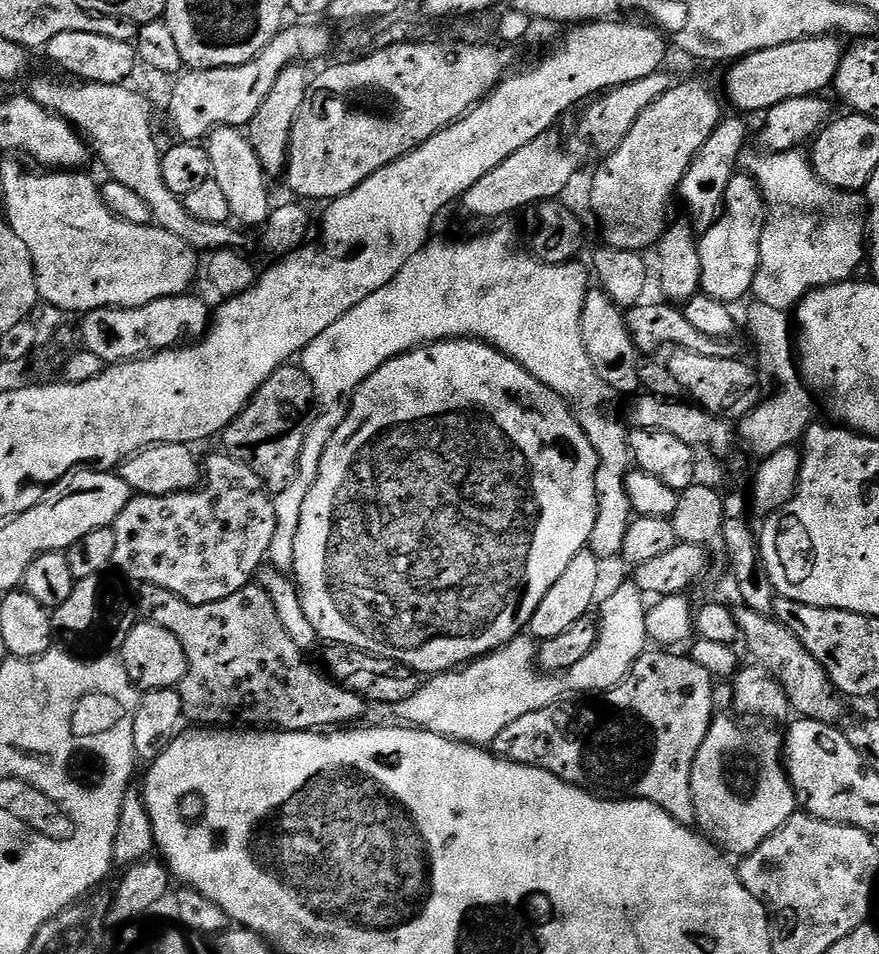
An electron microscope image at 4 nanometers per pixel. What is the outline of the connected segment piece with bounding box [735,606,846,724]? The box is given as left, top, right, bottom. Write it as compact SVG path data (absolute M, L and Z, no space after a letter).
M745 606L737 607L735 614L742 644L748 647L749 654L756 659L753 661L765 668L786 690L789 709L797 717L806 720L821 720L823 724L840 722L844 716L845 697L837 692L826 670L810 655L806 646L802 646L802 642L798 642L798 638L774 618Z

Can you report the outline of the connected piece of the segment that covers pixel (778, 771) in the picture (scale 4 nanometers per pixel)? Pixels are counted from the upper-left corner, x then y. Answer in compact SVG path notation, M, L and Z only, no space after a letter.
M720 714L713 719L706 734L706 742L702 742L702 750L698 750L698 758L694 760L690 786L699 831L729 857L743 858L758 850L758 846L762 846L762 842L766 842L770 834L774 834L783 824L787 824L798 801L792 783L788 780L782 755L783 735L772 729L775 727L764 724L757 725L758 728L746 728L736 722L735 715L732 716Z

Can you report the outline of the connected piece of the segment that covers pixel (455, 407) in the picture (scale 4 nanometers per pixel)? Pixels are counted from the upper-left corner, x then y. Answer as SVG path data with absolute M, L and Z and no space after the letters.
M439 340L437 344L425 344L423 348L394 357L356 387L346 418L334 438L330 438L330 446L322 454L318 478L302 505L298 538L294 538L292 572L310 626L329 645L349 644L372 656L410 666L421 674L450 672L495 652L527 629L534 610L538 610L538 602L546 598L546 590L562 578L574 554L589 547L598 511L596 471L599 465L594 446L588 444L579 420L565 400L538 382L518 362L484 341Z

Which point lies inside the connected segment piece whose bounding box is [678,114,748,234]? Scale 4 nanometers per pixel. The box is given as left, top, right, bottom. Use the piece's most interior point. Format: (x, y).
(702, 190)

